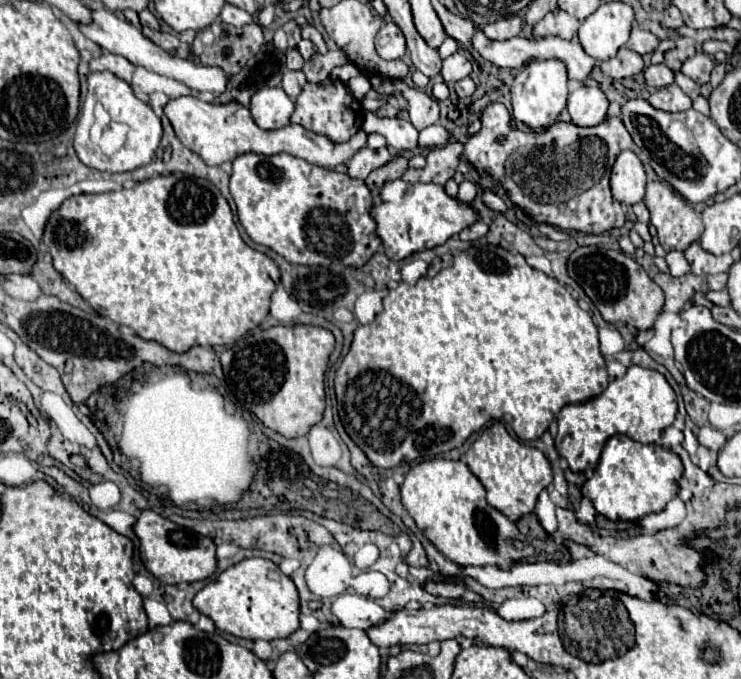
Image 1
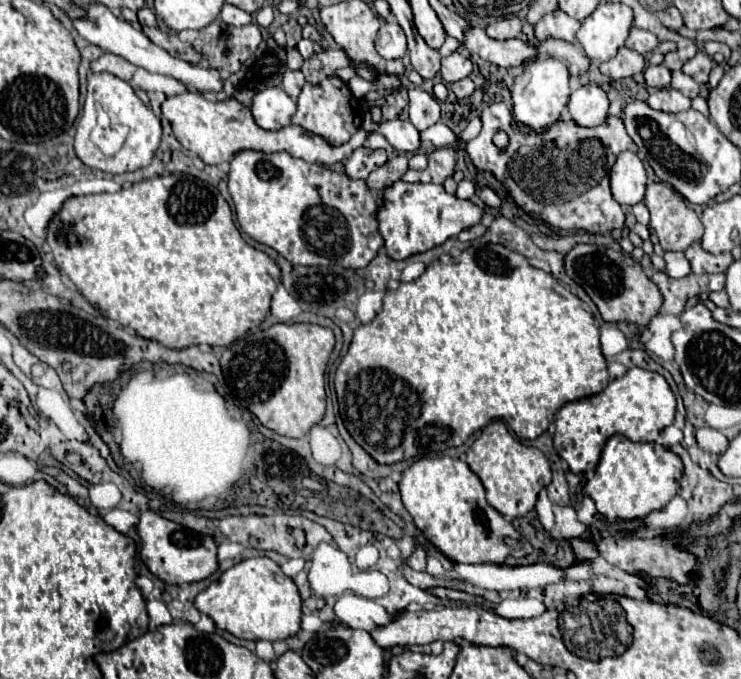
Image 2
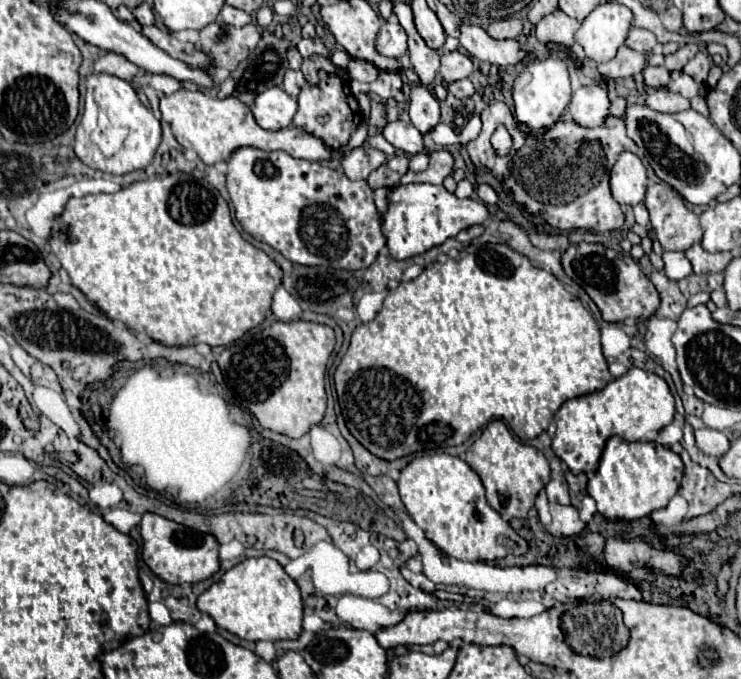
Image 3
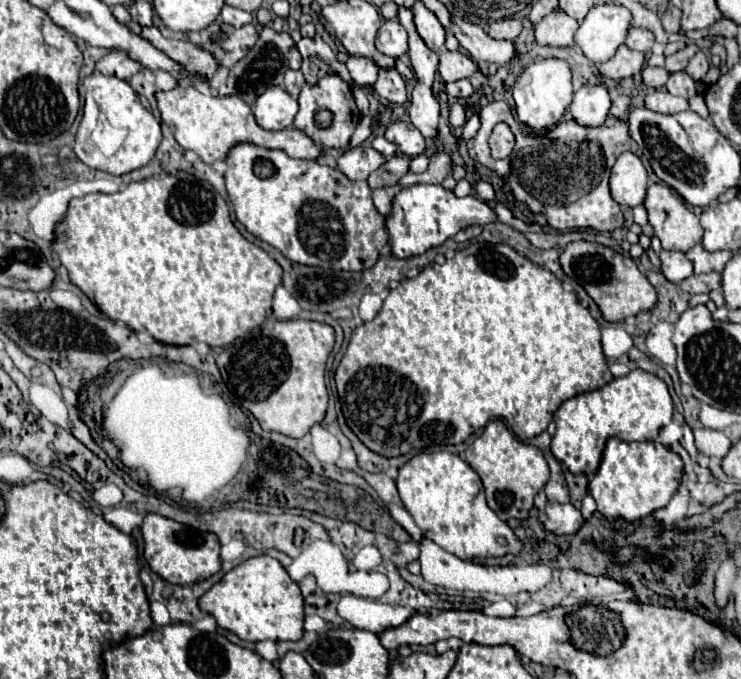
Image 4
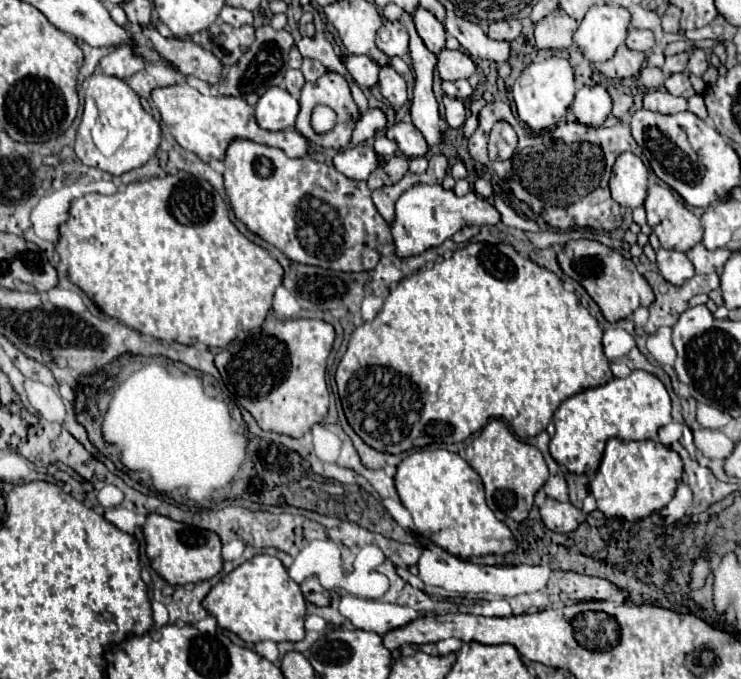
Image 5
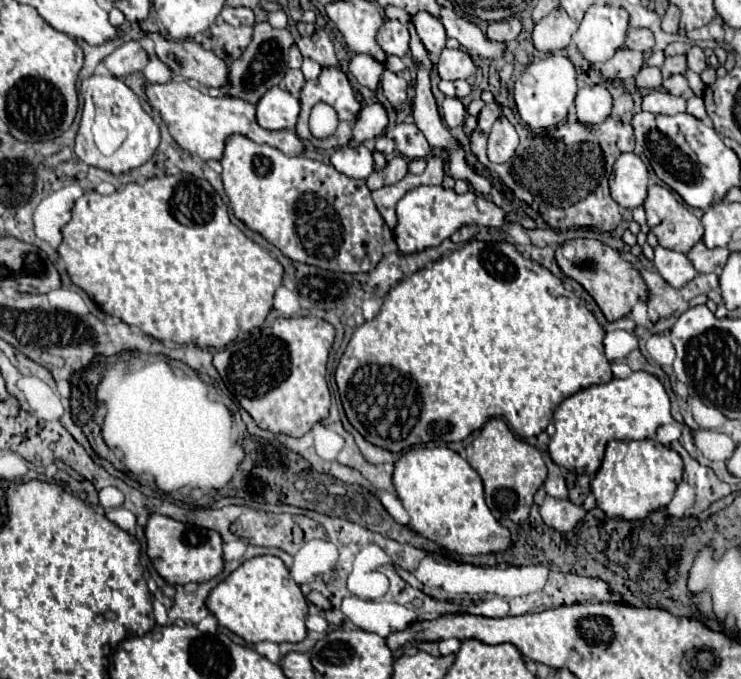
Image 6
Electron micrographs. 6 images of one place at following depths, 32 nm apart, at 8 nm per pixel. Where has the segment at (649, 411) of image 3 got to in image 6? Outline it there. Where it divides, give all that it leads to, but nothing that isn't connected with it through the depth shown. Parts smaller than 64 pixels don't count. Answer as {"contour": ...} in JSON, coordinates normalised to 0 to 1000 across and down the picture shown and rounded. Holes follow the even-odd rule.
{"contour":[[[853,548],[848,557],[826,557],[821,566],[796,568],[764,586],[748,607],[750,639],[742,645],[742,675],[775,698],[802,701],[823,648],[883,645],[893,624],[907,622],[904,586],[891,560],[874,548]]]}

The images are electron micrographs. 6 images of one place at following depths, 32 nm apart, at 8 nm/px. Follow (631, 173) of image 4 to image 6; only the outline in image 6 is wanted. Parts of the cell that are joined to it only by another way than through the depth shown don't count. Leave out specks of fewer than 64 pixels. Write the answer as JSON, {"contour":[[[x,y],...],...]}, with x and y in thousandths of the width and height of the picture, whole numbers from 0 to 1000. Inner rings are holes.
{"contour":[[[848,224],[837,227],[823,261],[823,286],[842,306],[861,306],[872,295],[874,247],[869,239]]]}

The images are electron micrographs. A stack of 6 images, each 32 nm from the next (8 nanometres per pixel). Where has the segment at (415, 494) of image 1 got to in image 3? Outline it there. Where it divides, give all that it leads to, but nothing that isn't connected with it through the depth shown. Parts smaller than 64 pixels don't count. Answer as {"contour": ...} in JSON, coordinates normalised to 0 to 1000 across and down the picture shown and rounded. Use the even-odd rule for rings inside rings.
{"contour":[[[599,666],[564,672],[540,692],[540,704],[534,713],[556,766],[572,781],[575,792],[602,816],[618,825],[642,828],[680,822],[688,813],[694,819],[704,819],[713,810],[713,798],[702,792],[688,778],[688,772],[680,769],[675,757],[659,745],[648,701],[618,672],[607,672]]]}

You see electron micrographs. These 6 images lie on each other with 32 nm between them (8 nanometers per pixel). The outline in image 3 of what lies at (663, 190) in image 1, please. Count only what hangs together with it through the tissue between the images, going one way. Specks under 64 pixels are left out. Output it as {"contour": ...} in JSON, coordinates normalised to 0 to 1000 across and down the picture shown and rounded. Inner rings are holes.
{"contour":[[[885,268],[877,271],[872,280],[872,292],[869,300],[877,312],[877,330],[885,342],[885,351],[891,353],[896,368],[928,368],[934,359],[947,353],[947,333],[942,327],[942,318],[926,303],[923,292],[901,271],[896,268]]]}

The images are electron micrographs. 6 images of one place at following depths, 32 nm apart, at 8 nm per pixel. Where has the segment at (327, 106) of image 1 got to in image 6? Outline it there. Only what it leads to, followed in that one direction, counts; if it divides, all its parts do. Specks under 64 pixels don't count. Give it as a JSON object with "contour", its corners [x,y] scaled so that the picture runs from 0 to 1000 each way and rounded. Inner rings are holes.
{"contour":[[[435,97],[435,106],[426,118],[416,118],[408,130],[408,141],[405,141],[405,153],[408,153],[408,165],[405,165],[405,174],[402,174],[402,186],[399,186],[399,194],[408,206],[418,206],[426,218],[437,218],[437,221],[453,221],[453,218],[462,218],[472,209],[475,203],[475,189],[478,189],[478,180],[480,180],[480,171],[489,159],[489,153],[480,147],[480,130],[472,124],[470,112],[453,97],[453,100],[443,100],[443,97]],[[429,150],[440,150],[445,153],[453,165],[456,165],[456,189],[453,194],[440,203],[440,206],[426,206],[421,197],[418,197],[418,189],[416,189],[416,171],[418,171],[418,159]]]}

